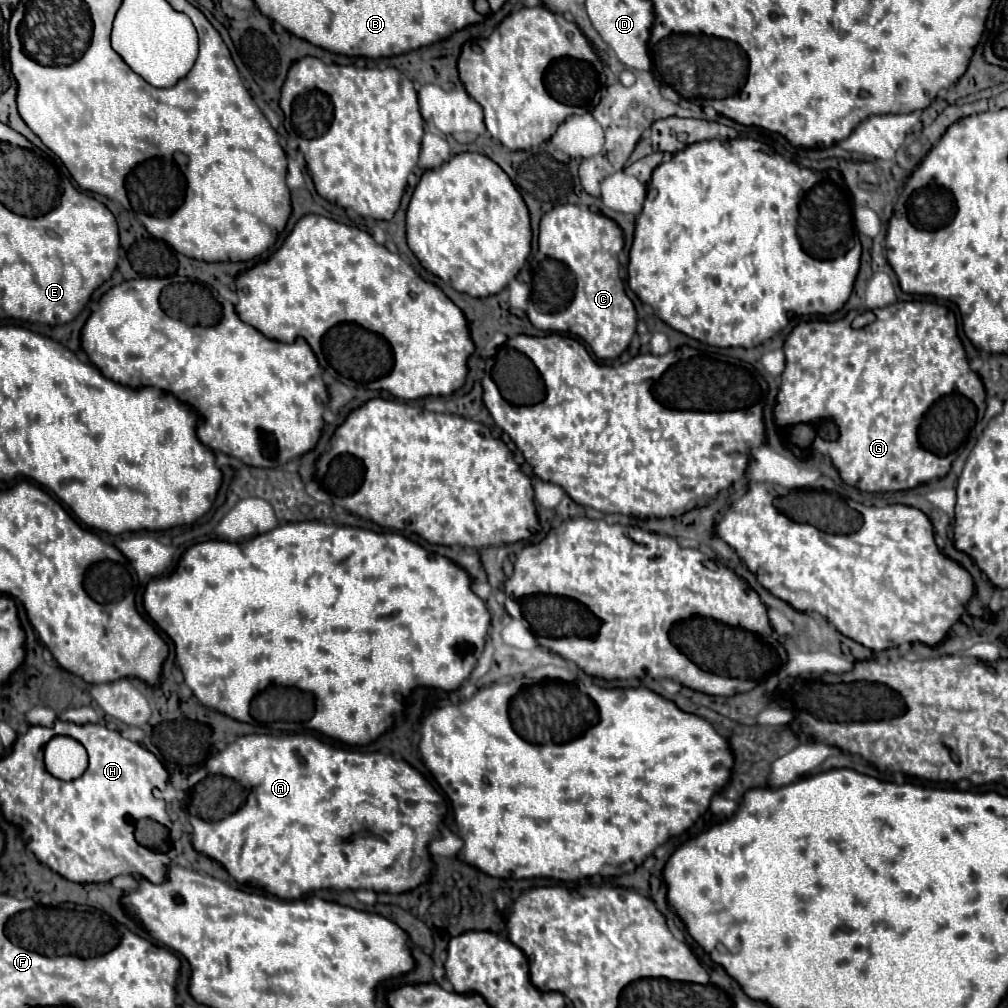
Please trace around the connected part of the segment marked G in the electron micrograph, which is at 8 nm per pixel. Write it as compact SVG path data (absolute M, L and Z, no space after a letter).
M901 301L883 309L875 309L875 323L863 327L863 329L851 329L851 321L859 315L859 311L849 311L843 319L837 321L805 321L795 325L795 329L789 333L783 351L787 357L785 363L785 371L781 375L781 387L777 391L775 397L775 405L773 405L773 421L787 431L800 423L821 423L821 421L829 421L839 429L839 437L835 441L826 441L817 436L813 444L809 448L810 452L821 452L823 455L829 455L833 467L839 471L841 479L847 485L853 485L861 491L867 493L885 493L885 491L905 491L905 489L913 489L921 483L929 483L933 479L941 479L949 473L949 467L953 463L953 459L959 455L959 451L963 449L969 431L975 427L977 420L980 421L984 417L985 389L983 383L979 379L977 373L973 373L969 369L969 361L965 357L963 345L957 337L957 321L953 311L949 311L945 305L939 303L927 303L927 301Z

